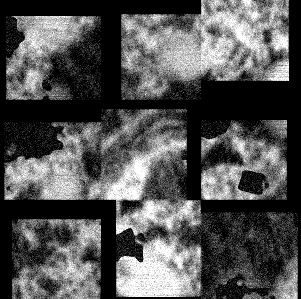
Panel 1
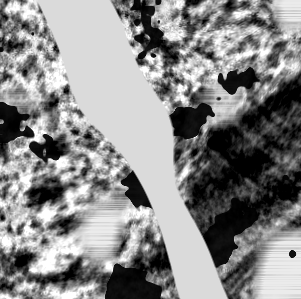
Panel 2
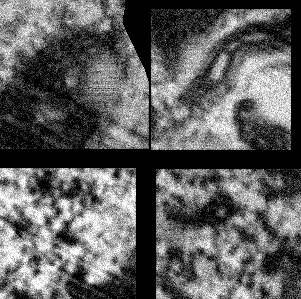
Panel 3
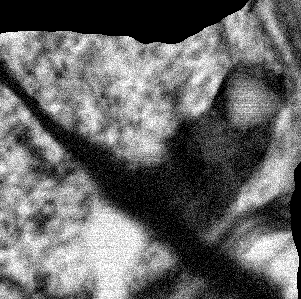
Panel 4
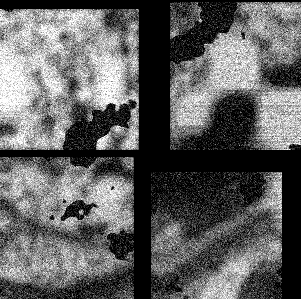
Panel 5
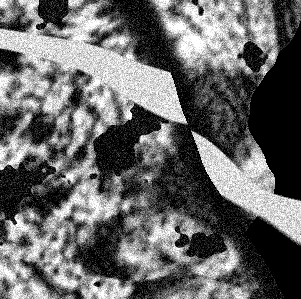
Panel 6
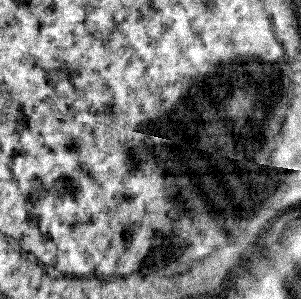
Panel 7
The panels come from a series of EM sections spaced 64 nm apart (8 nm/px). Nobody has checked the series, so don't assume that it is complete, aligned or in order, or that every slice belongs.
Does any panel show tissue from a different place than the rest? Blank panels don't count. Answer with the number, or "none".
none

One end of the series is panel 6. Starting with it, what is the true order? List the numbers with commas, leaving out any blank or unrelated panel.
6, 3, 7, 2, 4, 5, 1

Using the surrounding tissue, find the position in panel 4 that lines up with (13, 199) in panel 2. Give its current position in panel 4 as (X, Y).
(15, 227)

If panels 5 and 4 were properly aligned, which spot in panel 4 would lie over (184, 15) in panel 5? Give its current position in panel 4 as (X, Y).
(67, 103)

